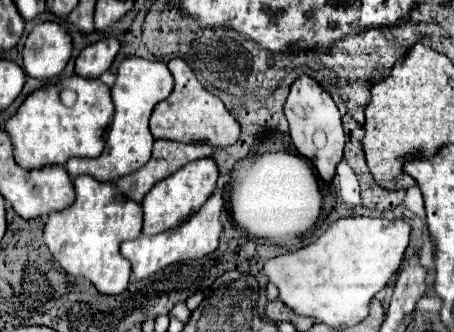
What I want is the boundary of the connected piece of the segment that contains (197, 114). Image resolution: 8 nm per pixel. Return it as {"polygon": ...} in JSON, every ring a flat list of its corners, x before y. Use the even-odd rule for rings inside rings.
{"polygon":[[170,60,168,68,176,80,172,96,156,104,152,118,150,118,150,132,154,138,174,140,174,142,206,142,216,148,230,146,240,136,238,120,226,110,224,102,210,94,194,76,194,70,184,60]]}

